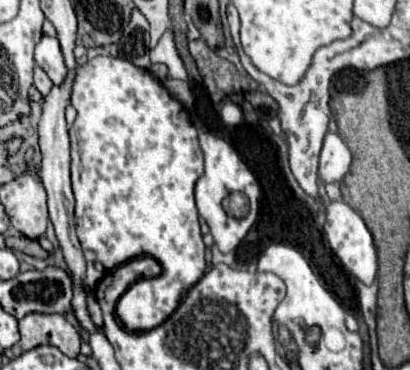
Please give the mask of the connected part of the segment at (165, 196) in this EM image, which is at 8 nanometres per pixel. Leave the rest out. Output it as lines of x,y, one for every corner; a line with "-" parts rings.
96,56
96,58
88,60
86,64
82,64
76,70
76,76
74,76
74,82
72,82
72,96
70,98
72,98
74,108
78,110
78,118
74,120
74,123
68,129
71,156
70,177
75,197
74,217
78,240
82,244
86,262
92,264
92,268
94,268
94,260
102,262
104,268
112,270
112,268
128,262
130,258
148,256
148,254
162,264
162,268
164,268
162,274
155,278
145,278
136,281
136,286
130,286
128,292
120,298
120,302
116,306
116,317
120,322
124,322
124,326
128,326
128,330
152,330
152,326
160,326
160,322
164,322
180,306
184,294
202,278
202,274
206,270
206,246
203,242
202,234
200,234
198,210
196,210
196,204
194,204
194,184
196,184
196,178
200,178
200,174
204,172
204,160
202,160
202,150
200,150
200,144
198,144
198,132
190,124
188,114
182,108
182,104
176,98
172,98
168,94
168,90
148,70
138,68
138,66
134,66
130,62
124,62
124,60
110,58
110,56

